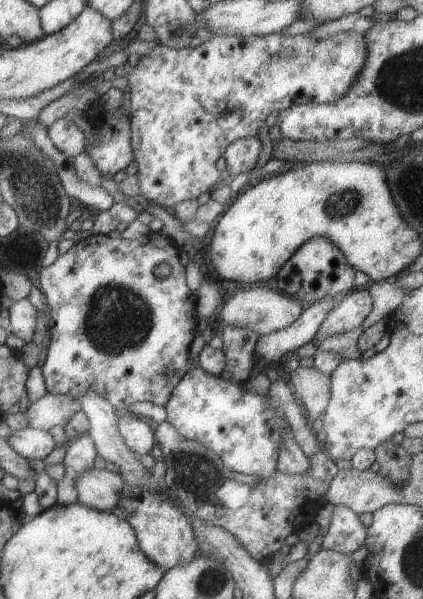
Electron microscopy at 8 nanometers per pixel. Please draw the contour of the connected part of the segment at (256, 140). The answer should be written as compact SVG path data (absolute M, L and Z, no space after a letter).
M258 134L254 138L235 140L230 146L227 146L226 152L223 154L227 162L227 170L232 175L250 172L261 151L262 142Z

